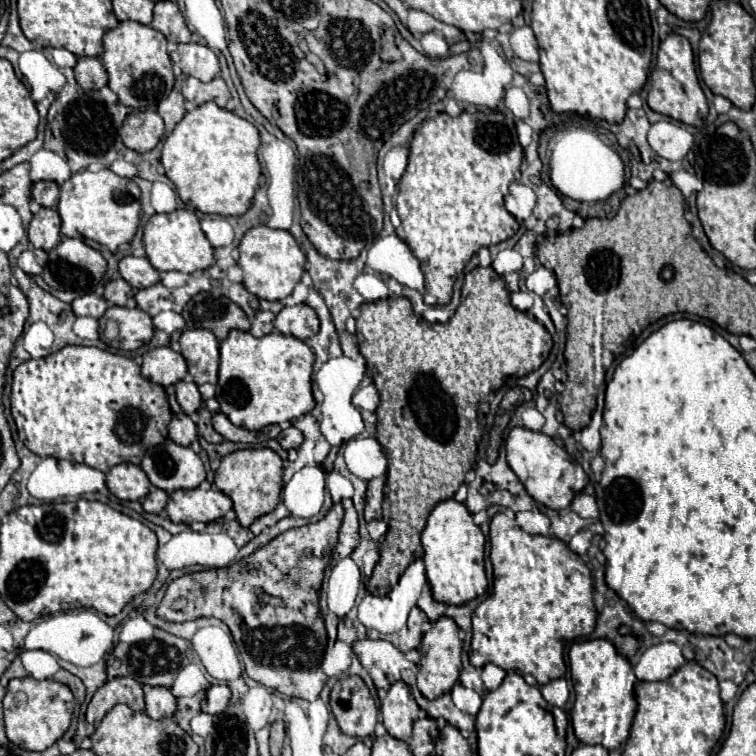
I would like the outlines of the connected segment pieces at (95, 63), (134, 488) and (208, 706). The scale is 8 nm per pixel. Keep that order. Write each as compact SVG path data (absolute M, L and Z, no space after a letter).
M80 58L74 68L74 76L82 90L100 90L108 84L108 76L100 58Z
M118 464L106 472L108 490L120 500L140 500L148 494L150 482L136 464Z
M216 684L206 692L206 698L202 702L202 710L208 714L220 714L230 702L230 688L226 684Z

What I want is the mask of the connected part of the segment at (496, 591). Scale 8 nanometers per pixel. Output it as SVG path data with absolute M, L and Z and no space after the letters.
M500 512L490 522L490 562L494 568L494 588L492 594L478 604L472 616L472 640L469 660L482 668L484 664L496 664L502 670L514 670L520 674L530 674L542 686L554 678L566 674L564 646L576 638L588 636L596 624L594 608L594 588L592 574L584 560L568 550L568 546L558 538L532 536L526 534L514 520L512 514Z

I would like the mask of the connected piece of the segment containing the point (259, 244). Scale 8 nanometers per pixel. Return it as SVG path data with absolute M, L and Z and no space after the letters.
M264 224L250 228L238 246L238 266L244 272L244 286L258 298L282 300L292 294L304 274L304 254L288 230L272 230Z

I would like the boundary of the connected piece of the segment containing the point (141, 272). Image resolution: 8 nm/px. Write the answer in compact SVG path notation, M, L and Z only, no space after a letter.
M124 256L120 260L120 274L136 290L148 288L156 284L160 278L160 274L152 268L152 264L146 258L136 258L136 256Z

